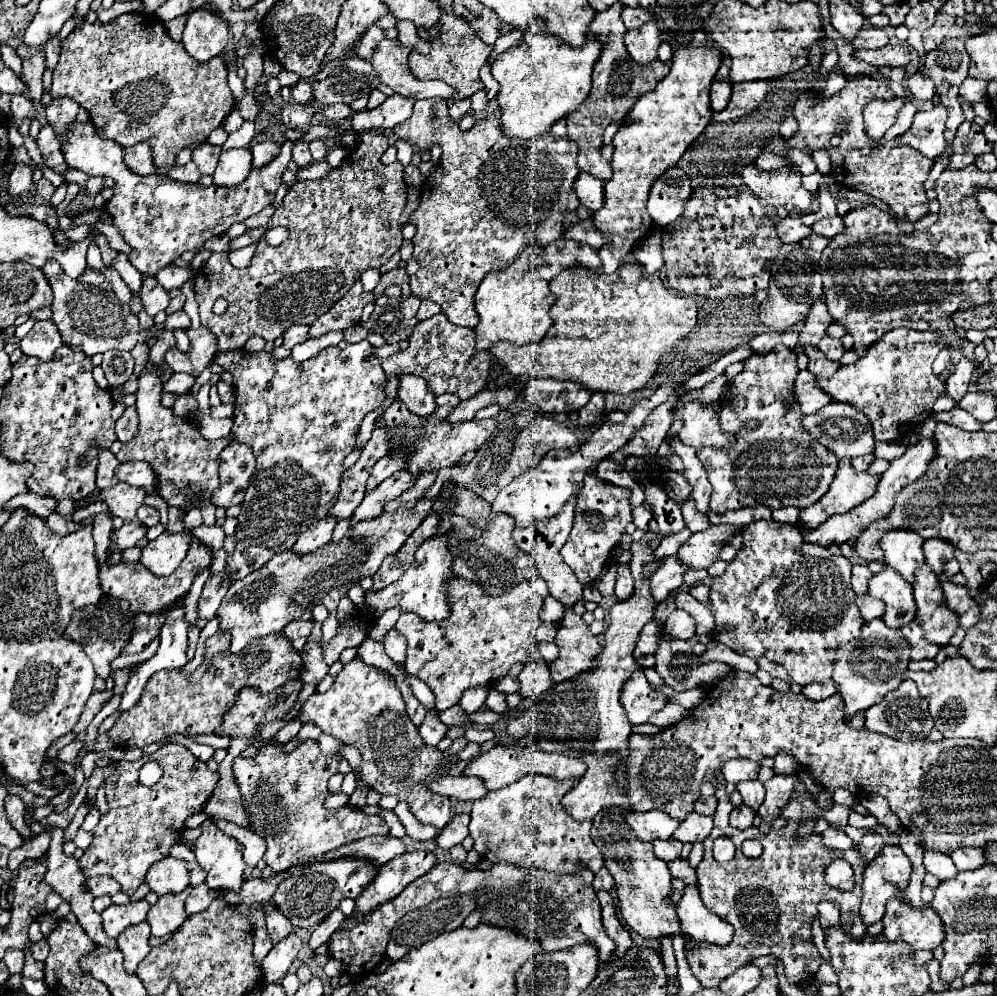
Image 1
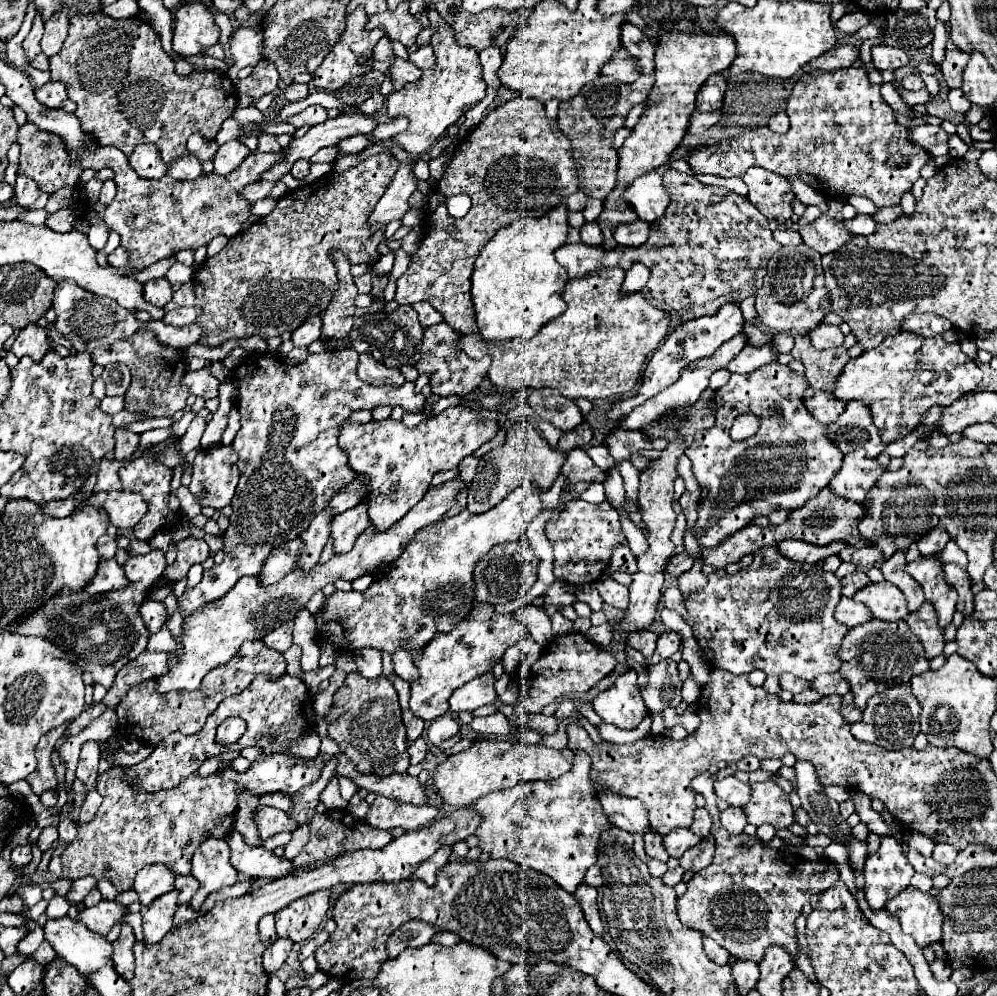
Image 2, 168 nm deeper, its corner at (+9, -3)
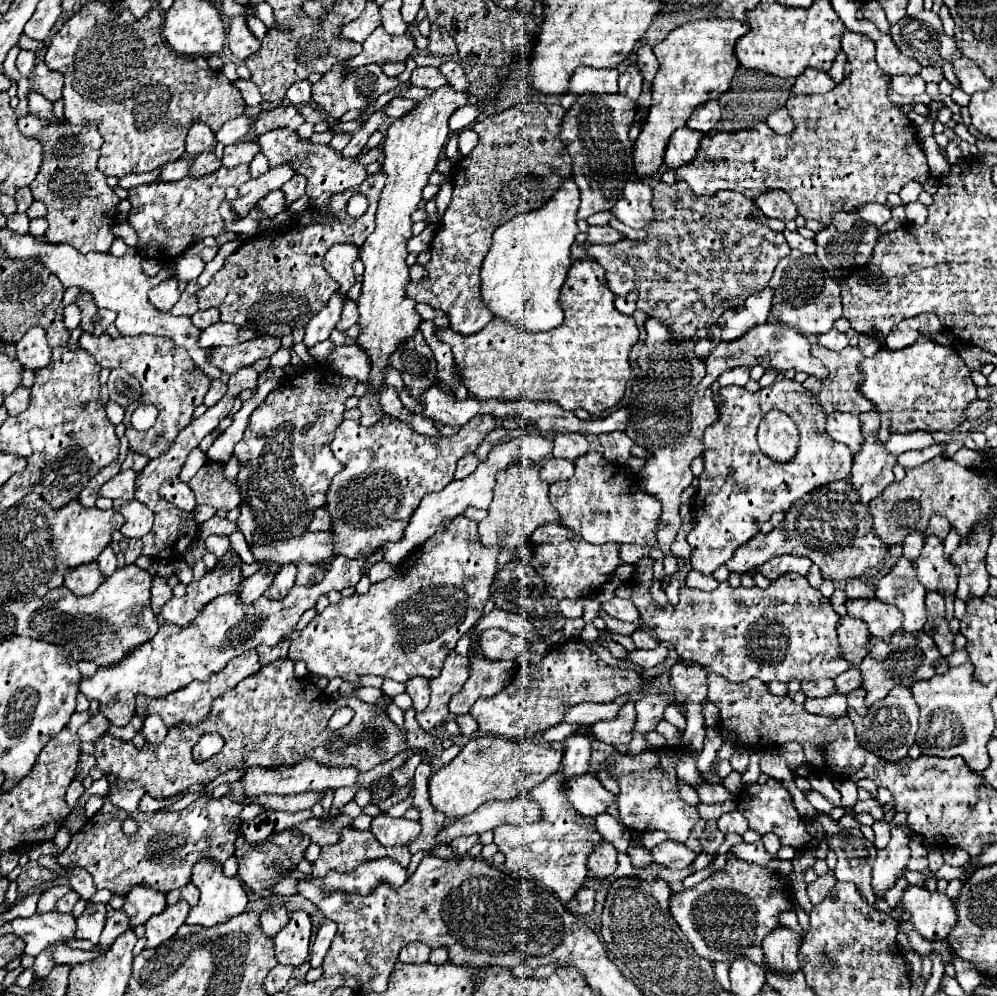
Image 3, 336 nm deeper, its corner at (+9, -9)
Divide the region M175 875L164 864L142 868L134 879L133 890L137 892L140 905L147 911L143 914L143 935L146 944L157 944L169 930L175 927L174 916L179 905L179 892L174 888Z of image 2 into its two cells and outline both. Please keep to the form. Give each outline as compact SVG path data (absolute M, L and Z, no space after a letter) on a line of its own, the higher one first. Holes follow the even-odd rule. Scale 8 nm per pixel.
M154 864L142 868L134 879L133 890L137 892L140 905L149 908L160 896L167 894L174 888L175 875L164 864Z
M171 890L156 898L143 914L143 935L146 944L157 944L175 927L174 916L179 905L179 892Z

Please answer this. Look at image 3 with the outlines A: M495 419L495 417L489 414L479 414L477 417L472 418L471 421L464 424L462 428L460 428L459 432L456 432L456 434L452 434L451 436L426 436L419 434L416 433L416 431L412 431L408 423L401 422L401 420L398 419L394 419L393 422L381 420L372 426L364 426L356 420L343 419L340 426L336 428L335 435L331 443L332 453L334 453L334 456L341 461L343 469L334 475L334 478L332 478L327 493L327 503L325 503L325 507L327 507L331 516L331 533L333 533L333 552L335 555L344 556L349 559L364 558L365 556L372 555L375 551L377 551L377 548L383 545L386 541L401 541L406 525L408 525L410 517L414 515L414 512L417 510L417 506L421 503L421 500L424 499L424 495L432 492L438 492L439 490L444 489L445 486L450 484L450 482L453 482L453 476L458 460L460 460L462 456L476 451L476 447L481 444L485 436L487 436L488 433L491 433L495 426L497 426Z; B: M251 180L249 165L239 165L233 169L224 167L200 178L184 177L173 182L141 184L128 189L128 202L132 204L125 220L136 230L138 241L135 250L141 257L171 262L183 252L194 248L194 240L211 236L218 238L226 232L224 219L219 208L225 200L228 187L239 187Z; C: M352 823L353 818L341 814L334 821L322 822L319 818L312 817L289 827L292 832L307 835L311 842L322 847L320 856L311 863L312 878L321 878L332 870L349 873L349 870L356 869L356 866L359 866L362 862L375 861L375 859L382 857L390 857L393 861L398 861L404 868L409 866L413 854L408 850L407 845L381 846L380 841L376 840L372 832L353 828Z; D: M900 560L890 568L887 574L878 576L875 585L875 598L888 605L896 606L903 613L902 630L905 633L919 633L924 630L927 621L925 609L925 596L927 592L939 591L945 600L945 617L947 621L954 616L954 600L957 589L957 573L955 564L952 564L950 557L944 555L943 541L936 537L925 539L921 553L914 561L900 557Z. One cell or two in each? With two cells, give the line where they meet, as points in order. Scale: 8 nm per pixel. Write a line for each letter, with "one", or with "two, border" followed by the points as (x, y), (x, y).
A: one
B: one
C: two, border (351, 825), (348, 825), (338, 835), (336, 841), (322, 847)
D: two, border (911, 561), (915, 579), (927, 591)

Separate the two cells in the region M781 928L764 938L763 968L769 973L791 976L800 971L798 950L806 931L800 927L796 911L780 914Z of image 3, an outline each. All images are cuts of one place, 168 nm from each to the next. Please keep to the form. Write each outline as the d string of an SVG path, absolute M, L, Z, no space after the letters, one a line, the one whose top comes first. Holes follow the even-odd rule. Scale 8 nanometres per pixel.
M788 911L780 914L780 925L781 927L788 928L788 930L792 930L794 934L799 935L801 940L804 939L806 931L800 927L796 911Z
M781 927L768 934L762 942L763 968L769 973L791 976L800 971L798 950L801 938L792 930Z

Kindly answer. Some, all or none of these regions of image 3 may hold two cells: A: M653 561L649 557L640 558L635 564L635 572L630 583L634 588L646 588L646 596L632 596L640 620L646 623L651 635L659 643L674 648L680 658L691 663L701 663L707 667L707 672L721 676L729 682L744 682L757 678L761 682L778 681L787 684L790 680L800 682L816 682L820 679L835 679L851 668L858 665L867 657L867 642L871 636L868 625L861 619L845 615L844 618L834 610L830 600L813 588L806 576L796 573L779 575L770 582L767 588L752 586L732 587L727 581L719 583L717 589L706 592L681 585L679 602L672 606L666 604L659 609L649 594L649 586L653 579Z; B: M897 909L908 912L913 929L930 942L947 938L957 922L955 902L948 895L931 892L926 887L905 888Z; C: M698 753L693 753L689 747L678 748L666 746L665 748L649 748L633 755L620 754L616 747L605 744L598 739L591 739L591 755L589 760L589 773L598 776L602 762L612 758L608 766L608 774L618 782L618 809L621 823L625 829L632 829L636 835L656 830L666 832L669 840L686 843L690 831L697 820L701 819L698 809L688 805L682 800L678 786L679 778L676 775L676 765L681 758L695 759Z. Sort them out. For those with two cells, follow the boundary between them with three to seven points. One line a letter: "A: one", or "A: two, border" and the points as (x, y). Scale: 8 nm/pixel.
A: two, border (841, 617), (837, 622), (836, 635), (839, 641), (840, 652), (850, 665)
B: one
C: one

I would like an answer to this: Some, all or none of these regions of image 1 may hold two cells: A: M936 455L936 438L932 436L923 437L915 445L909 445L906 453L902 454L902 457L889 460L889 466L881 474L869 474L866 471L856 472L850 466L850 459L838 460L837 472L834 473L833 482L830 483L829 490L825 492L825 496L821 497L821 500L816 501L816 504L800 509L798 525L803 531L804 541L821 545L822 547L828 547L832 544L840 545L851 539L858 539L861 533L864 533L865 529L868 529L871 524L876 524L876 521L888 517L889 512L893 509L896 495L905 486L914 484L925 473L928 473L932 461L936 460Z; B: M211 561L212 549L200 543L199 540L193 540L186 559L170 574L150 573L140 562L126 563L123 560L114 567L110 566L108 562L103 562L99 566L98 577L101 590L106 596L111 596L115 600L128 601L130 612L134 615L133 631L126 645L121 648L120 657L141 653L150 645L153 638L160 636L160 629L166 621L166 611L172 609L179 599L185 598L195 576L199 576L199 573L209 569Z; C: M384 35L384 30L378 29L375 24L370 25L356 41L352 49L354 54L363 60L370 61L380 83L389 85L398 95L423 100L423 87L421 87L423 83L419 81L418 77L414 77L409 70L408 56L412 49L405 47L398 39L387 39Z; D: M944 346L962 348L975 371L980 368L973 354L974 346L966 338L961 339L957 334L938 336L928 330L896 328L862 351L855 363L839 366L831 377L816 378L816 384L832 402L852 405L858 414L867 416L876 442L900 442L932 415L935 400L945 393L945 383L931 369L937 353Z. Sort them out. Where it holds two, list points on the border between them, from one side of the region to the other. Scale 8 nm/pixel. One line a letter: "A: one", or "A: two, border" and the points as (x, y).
A: two, border (880, 474), (873, 492), (860, 504), (844, 513), (833, 514), (813, 528), (803, 531)
B: two, border (165, 612), (140, 612), (134, 616)
C: two, border (384, 38), (374, 47), (369, 55), (369, 59)
D: one

